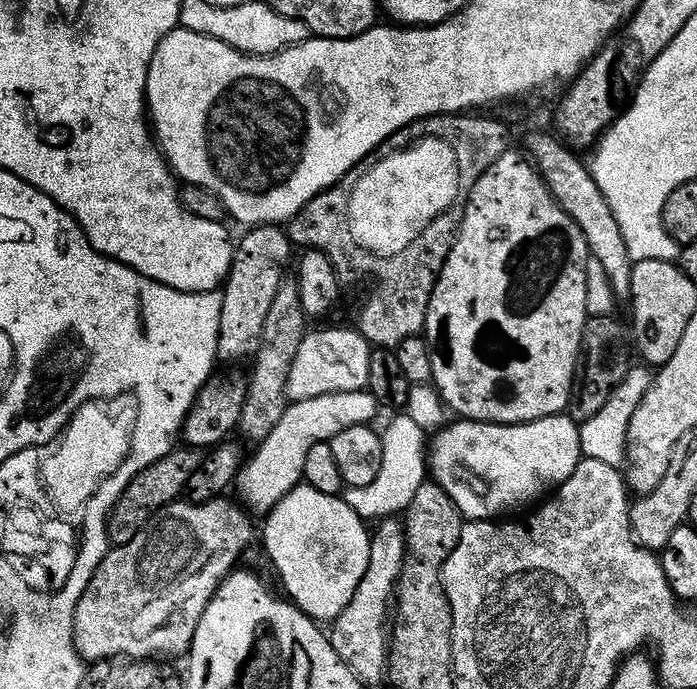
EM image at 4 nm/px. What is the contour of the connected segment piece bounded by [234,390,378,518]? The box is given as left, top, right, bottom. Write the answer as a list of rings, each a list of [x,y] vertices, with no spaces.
[[[361,390],[358,392],[331,392],[330,394],[318,394],[318,398],[306,398],[305,400],[291,401],[291,403],[285,407],[282,418],[278,418],[278,422],[274,422],[274,430],[270,430],[270,434],[266,434],[266,438],[255,445],[256,453],[254,453],[249,460],[247,457],[246,463],[241,467],[240,473],[236,475],[234,492],[237,492],[237,494],[240,495],[240,497],[238,497],[239,503],[243,505],[243,507],[247,509],[253,517],[263,518],[267,516],[269,510],[271,510],[272,507],[275,506],[275,504],[277,504],[277,502],[280,501],[280,499],[282,499],[289,490],[296,487],[297,484],[303,481],[304,475],[302,474],[302,466],[306,466],[306,454],[310,454],[310,446],[331,442],[340,431],[346,430],[347,427],[354,427],[359,424],[371,425],[374,421],[372,419],[376,416],[376,412],[378,412],[376,398],[369,390]]]

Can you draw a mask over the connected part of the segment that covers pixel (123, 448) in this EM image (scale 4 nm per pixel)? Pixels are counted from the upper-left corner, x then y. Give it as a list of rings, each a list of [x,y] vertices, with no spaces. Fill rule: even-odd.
[[[131,394],[88,400],[68,419],[55,441],[56,449],[38,468],[47,499],[61,513],[79,513],[87,500],[96,496],[99,484],[128,456],[134,425],[136,398]]]

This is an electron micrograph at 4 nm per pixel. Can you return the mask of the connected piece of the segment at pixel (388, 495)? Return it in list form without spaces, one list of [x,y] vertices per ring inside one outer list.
[[[407,414],[393,416],[396,417],[379,433],[382,464],[378,476],[369,485],[349,487],[346,492],[348,504],[365,522],[376,522],[403,513],[414,498],[418,486],[422,486],[426,479],[426,432]]]

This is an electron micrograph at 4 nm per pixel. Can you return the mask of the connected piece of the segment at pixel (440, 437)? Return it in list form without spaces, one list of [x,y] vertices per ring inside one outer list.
[[[567,414],[543,416],[528,424],[488,424],[485,420],[456,418],[445,423],[430,440],[430,476],[450,494],[465,521],[491,520],[497,514],[512,514],[518,503],[529,501],[534,490],[560,484],[582,458],[580,429]]]

